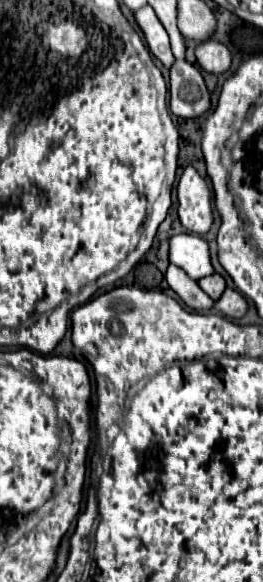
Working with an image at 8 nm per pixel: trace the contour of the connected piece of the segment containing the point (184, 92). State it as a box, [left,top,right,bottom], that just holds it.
[171,60,211,118]

